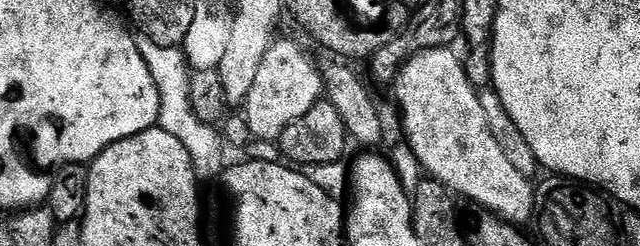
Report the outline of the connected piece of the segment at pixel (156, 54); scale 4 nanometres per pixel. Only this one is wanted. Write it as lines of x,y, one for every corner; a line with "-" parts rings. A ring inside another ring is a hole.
143,39
139,41
139,50
143,59
146,60
150,74
158,85
160,100
160,121
159,129
162,129
170,136
176,136
182,146
190,155
191,164
194,165
196,177
199,181
206,182
221,175
226,161
224,162
224,150
226,143
221,131
216,126
210,126
195,116
193,105
189,98
189,84
191,73
183,51
175,46
162,46
154,44
153,41

